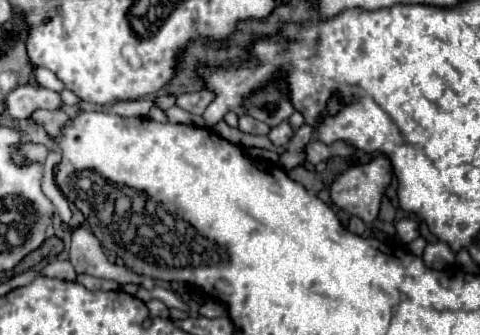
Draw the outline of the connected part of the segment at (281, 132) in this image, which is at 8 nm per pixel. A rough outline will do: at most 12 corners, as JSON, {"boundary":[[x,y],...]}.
{"boundary":[[289,122],[271,128],[269,140],[285,146],[293,138]]}

